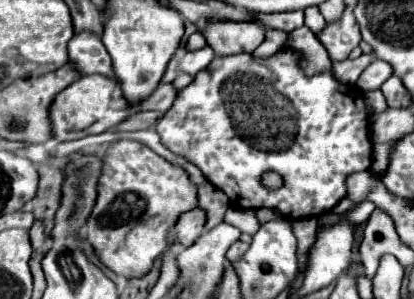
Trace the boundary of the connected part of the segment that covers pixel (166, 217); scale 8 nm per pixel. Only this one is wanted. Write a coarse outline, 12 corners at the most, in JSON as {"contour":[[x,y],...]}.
{"contour":[[139,141],[103,155],[85,235],[145,275],[195,185]]}

